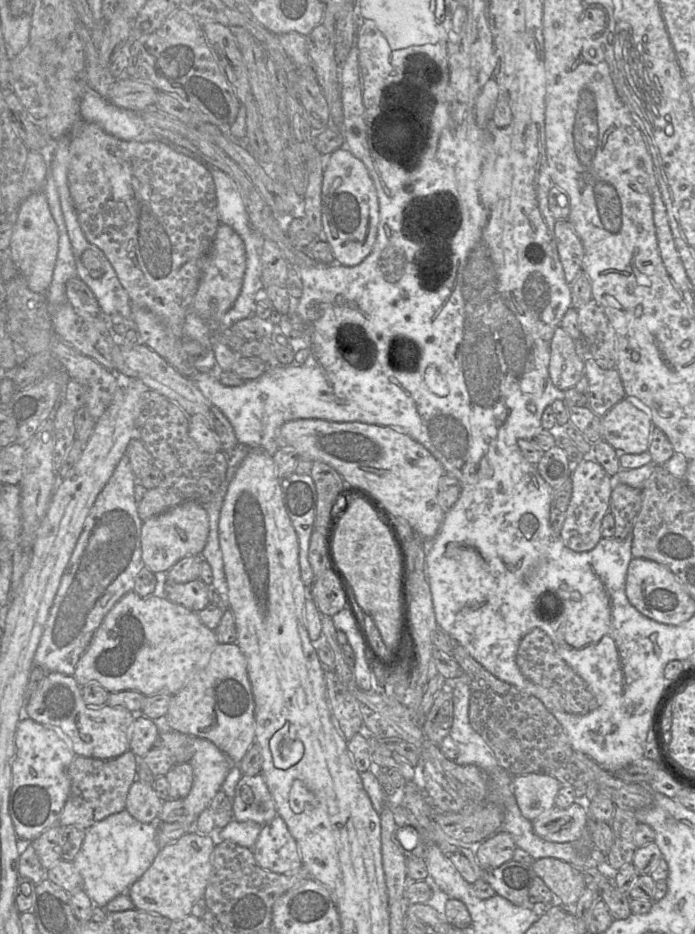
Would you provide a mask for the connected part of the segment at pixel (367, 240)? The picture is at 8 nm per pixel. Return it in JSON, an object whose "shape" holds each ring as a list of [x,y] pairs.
{"shape":[[[342,147],[330,154],[328,163],[323,172],[323,181],[322,181],[322,191],[321,191],[321,199],[322,199],[322,235],[318,238],[323,238],[326,240],[334,255],[335,263],[345,267],[351,267],[358,265],[361,263],[372,251],[374,244],[376,242],[377,233],[378,233],[378,225],[379,225],[379,201],[377,191],[374,185],[372,178],[366,168],[366,166],[356,158],[347,148]]]}

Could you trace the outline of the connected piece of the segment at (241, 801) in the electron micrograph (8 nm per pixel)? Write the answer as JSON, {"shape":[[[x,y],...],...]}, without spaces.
{"shape":[[[262,774],[242,775],[232,799],[232,817],[236,821],[253,821],[260,825],[270,822],[277,814],[275,802]]]}

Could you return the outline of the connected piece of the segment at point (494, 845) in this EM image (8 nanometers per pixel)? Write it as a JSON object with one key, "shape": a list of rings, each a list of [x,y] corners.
{"shape":[[[500,829],[478,844],[474,850],[476,860],[482,868],[496,868],[513,860],[516,848],[512,836]]]}

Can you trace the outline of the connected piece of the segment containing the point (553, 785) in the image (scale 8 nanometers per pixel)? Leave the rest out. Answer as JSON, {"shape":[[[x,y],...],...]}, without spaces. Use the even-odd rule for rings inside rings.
{"shape":[[[544,773],[512,777],[512,791],[519,809],[531,822],[555,806],[560,787],[556,778]]]}

